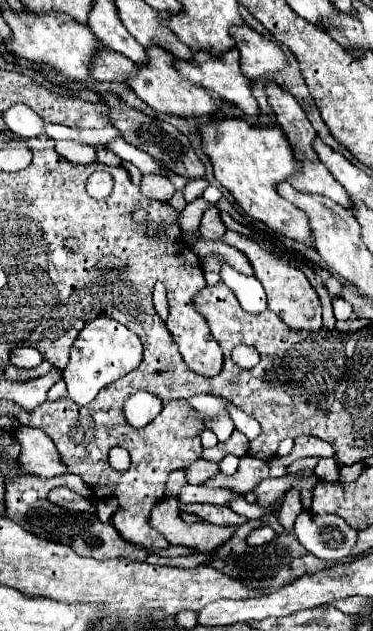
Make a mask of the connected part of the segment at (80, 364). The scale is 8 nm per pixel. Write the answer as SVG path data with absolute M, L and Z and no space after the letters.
M108 317L92 319L84 325L70 349L70 361L62 371L62 379L68 385L68 399L78 405L88 405L102 387L128 375L142 363L142 343L128 331L128 327Z

